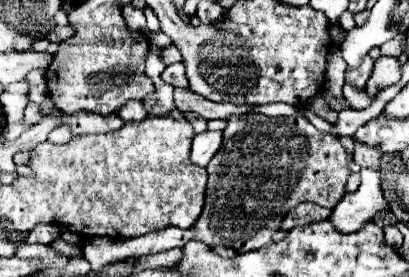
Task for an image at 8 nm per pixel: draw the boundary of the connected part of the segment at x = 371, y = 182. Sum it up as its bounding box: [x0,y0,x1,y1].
[330,168,390,234]

